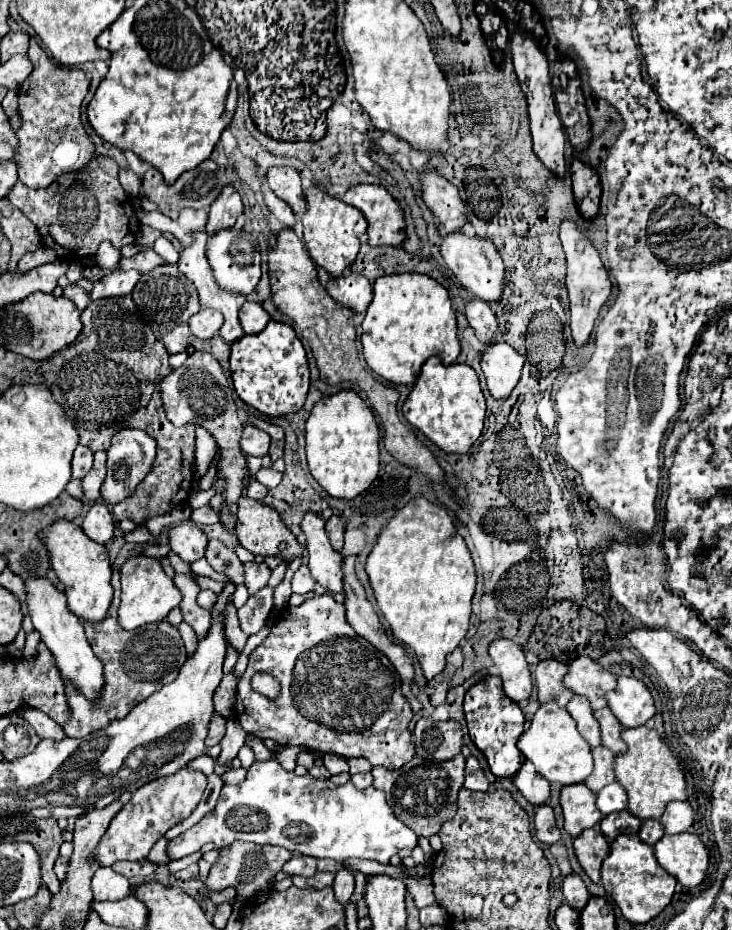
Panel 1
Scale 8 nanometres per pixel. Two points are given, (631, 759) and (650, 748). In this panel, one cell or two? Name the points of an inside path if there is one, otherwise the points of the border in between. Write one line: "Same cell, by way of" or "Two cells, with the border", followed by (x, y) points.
Same cell, by way of (639, 748)

